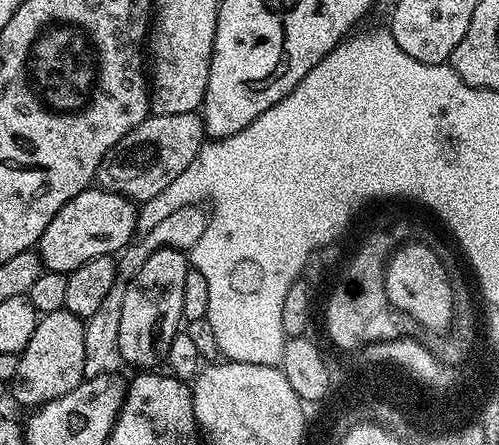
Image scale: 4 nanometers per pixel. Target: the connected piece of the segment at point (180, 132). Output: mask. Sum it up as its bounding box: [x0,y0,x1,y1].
[96,112,205,202]

